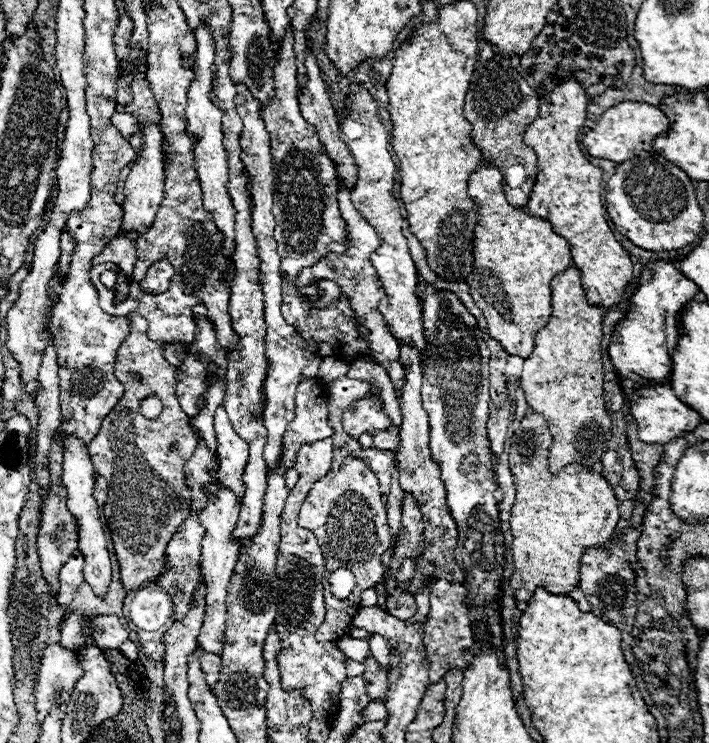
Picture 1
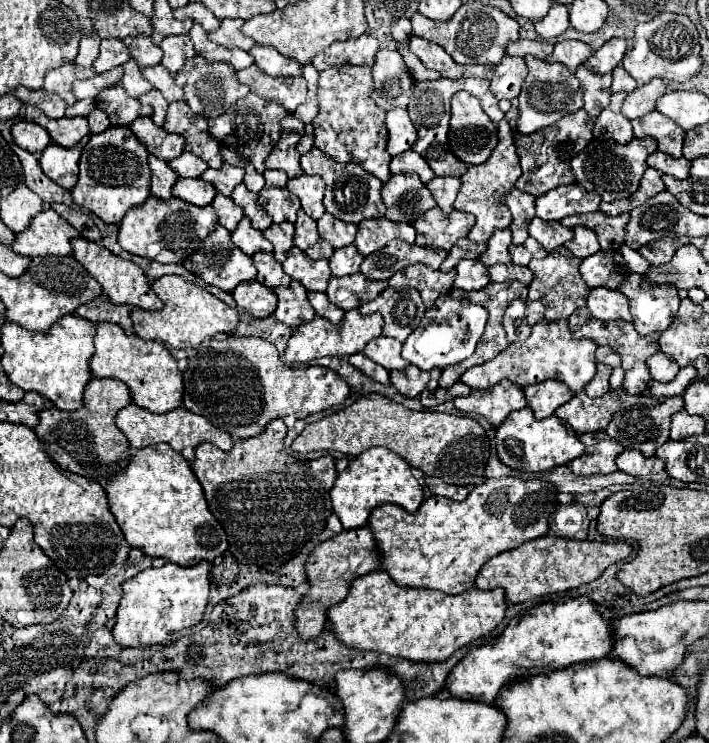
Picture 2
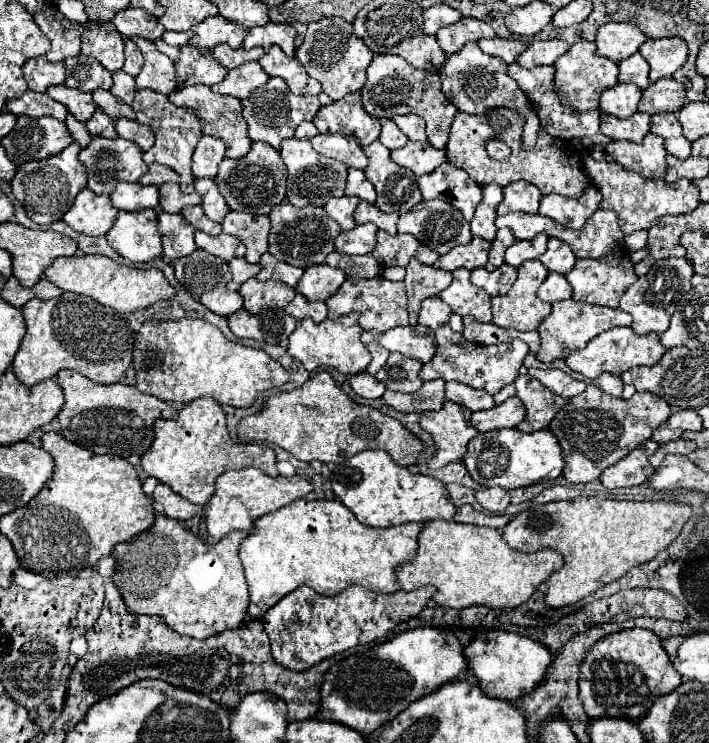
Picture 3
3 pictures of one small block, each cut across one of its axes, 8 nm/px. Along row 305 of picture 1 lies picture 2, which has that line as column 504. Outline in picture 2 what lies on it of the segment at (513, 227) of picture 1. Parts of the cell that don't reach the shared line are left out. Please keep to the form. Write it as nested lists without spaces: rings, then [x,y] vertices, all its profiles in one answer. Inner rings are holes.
[[[514,476],[506,478],[488,478],[480,486],[476,486],[466,500],[454,502],[444,496],[432,496],[422,502],[422,506],[412,514],[396,504],[384,504],[374,508],[370,514],[368,526],[376,536],[378,550],[382,552],[382,570],[386,570],[396,584],[400,586],[414,586],[414,588],[432,588],[444,594],[462,594],[474,588],[476,574],[484,562],[492,556],[512,550],[528,540],[546,536],[550,532],[550,516],[556,512],[558,490],[554,484],[546,480],[522,480]]]

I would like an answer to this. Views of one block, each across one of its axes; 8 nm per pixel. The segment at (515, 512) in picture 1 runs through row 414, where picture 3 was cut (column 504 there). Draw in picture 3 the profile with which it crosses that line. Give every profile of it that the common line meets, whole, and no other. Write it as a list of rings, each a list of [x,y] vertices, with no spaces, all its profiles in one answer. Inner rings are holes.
[[[582,496],[570,502],[548,502],[534,506],[530,510],[524,510],[516,514],[502,530],[502,538],[510,548],[514,550],[528,550],[536,552],[540,548],[552,548],[562,554],[564,566],[554,572],[546,580],[546,596],[544,602],[550,608],[562,608],[572,602],[578,602],[592,594],[594,590],[606,586],[612,580],[622,578],[630,568],[652,560],[658,552],[662,552],[682,530],[684,522],[690,518],[692,506],[688,504],[676,504],[676,502],[618,502],[618,500],[608,500],[604,496]]]

